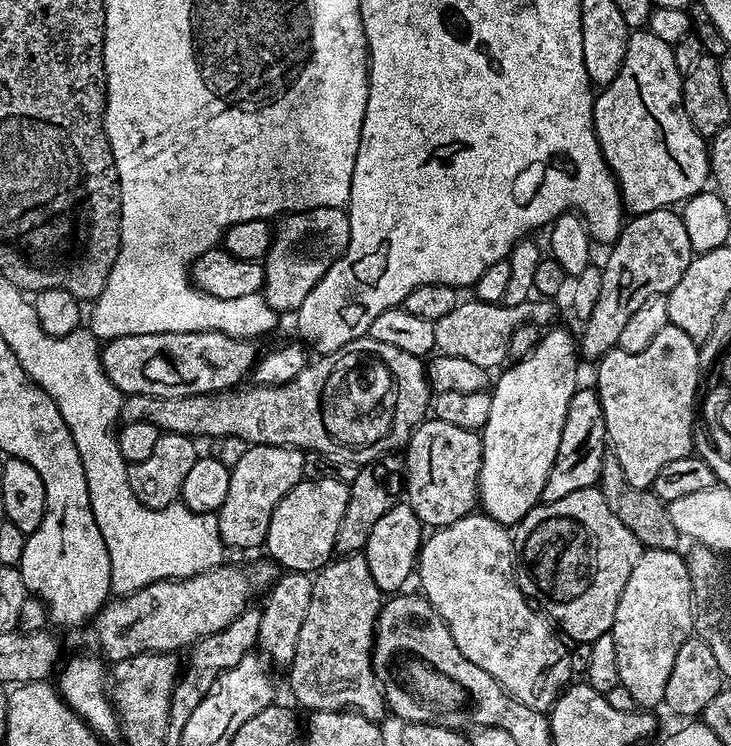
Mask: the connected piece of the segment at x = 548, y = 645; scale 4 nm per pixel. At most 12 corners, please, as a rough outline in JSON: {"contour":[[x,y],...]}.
{"contour":[[469,514],[421,543],[458,650],[547,713],[574,673],[516,582],[513,533]]}

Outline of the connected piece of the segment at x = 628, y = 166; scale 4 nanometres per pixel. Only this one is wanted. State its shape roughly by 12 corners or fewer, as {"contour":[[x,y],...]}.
{"contour":[[629,35],[592,106],[624,207],[705,191],[710,148],[686,118],[673,45]]}

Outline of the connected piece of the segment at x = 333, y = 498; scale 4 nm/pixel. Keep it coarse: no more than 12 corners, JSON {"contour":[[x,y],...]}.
{"contour":[[300,480],[274,506],[263,547],[281,569],[333,559],[348,484]]}

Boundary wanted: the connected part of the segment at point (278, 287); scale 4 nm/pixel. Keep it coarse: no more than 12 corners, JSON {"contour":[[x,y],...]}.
{"contour":[[344,208],[287,213],[262,261],[264,301],[295,313],[344,255]]}

